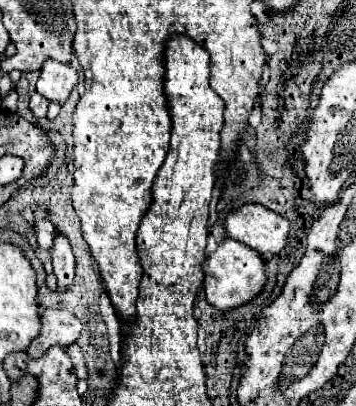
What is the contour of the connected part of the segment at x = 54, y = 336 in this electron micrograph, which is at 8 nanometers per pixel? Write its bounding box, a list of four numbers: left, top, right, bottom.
[29,308,81,358]

